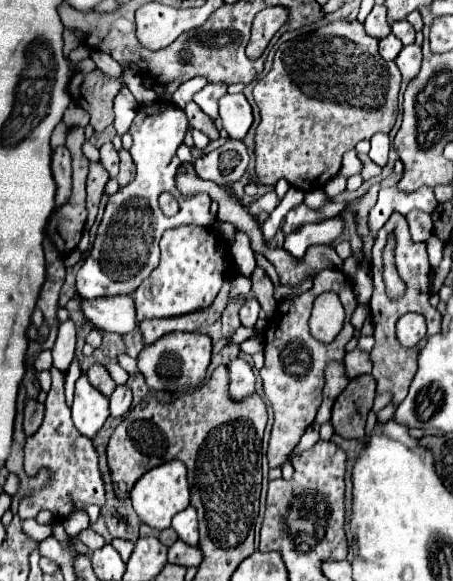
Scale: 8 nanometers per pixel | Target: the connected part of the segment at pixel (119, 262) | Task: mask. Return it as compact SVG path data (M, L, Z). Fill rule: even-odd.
M157 99L155 103L141 105L137 109L137 115L129 127L129 133L133 137L129 153L137 167L137 175L129 185L121 187L107 201L93 249L77 273L77 293L81 299L111 297L115 293L131 295L139 287L139 283L147 279L151 271L159 265L159 239L167 229L189 223L205 227L213 225L215 219L209 211L211 197L207 193L195 193L193 197L187 197L181 195L175 185L175 175L181 165L175 153L183 143L187 129L189 123L183 111L171 101ZM161 191L169 191L175 195L181 205L177 215L163 215L157 203Z

